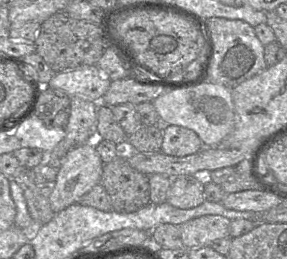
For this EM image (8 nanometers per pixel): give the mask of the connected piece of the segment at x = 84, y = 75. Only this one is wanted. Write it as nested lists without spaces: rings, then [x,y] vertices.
[[[90,65],[55,73],[47,86],[69,96],[100,102],[110,83],[111,80],[97,65]]]

